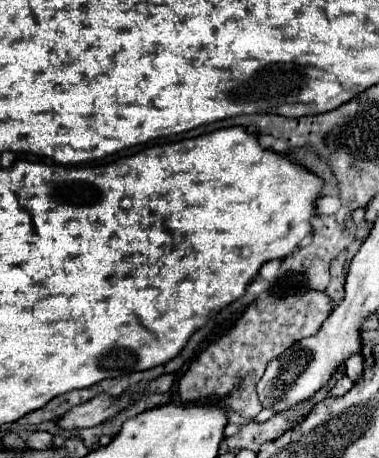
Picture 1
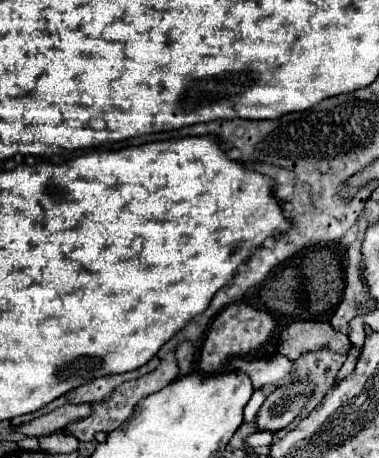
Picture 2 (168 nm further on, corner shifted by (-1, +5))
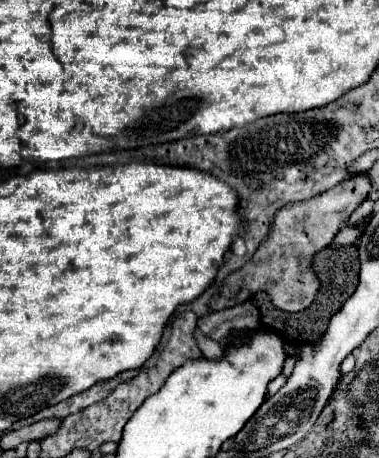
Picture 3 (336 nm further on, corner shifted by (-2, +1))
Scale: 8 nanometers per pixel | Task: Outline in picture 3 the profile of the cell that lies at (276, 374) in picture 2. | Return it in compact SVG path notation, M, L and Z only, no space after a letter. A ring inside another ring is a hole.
M198 328L194 330L196 334L194 334L194 340L198 342L198 346L200 346L200 350L202 350L202 354L206 356L206 358L220 358L222 356L222 344L218 344L216 340L210 340L210 338L206 338Z

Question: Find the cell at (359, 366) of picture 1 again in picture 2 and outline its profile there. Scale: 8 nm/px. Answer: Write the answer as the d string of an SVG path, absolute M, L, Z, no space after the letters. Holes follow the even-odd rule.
M291 322L281 332L279 352L287 358L299 358L303 352L329 346L339 354L349 354L353 344L343 332L333 330L327 322Z

